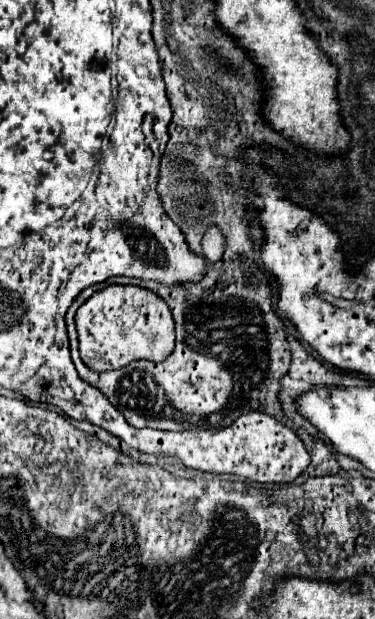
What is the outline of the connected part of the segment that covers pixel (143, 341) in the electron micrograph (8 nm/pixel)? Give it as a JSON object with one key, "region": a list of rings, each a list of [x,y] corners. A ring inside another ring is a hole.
{"region":[[[112,284],[94,292],[76,310],[74,322],[78,330],[80,358],[96,372],[118,370],[142,358],[158,362],[174,350],[174,318],[168,304],[160,300],[156,292],[140,286]]]}

